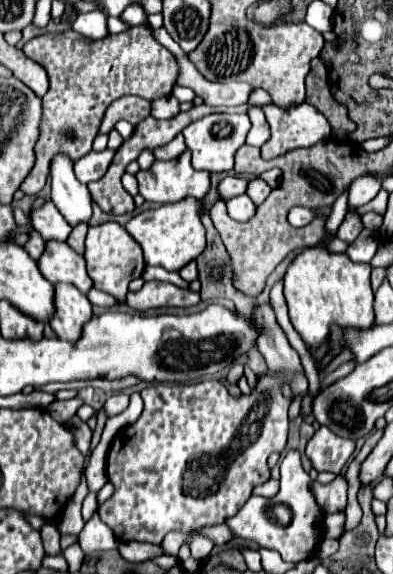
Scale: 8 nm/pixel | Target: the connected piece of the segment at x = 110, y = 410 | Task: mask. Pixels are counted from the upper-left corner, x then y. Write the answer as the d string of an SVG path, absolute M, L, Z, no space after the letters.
M113 394L113 396L105 402L105 414L107 414L107 418L123 412L129 405L129 400L127 394Z

